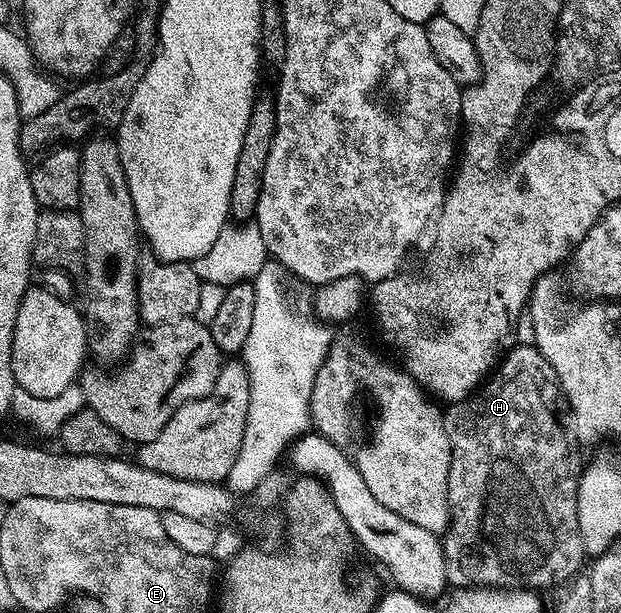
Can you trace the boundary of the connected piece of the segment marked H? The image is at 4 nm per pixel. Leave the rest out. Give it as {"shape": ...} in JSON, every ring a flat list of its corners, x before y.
{"shape":[[515,344,506,351,488,380,483,381,477,390,471,392,461,402,452,402,445,407,446,435,450,441,448,468,450,529,444,535,442,548,446,558,447,580,451,587,539,588,538,586,550,586,554,581,565,583,581,571,578,569,582,566,582,558,587,557,582,543,582,525,578,519,578,481,582,479,584,461,582,462,581,456,578,455,577,448,570,443,565,428,558,423,558,402,560,406,560,387,552,364,548,364,548,360,538,351,537,346]]}

